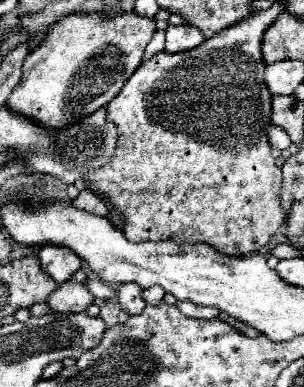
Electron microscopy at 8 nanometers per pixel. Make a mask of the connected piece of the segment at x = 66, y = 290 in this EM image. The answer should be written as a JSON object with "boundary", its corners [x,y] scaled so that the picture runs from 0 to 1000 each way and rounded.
{"boundary":[[[224,724],[224,729],[197,734],[151,780],[171,791],[178,806],[237,811],[237,806],[276,806],[303,786],[303,775],[309,775],[309,765],[296,760],[296,749],[283,744],[276,729]]]}

